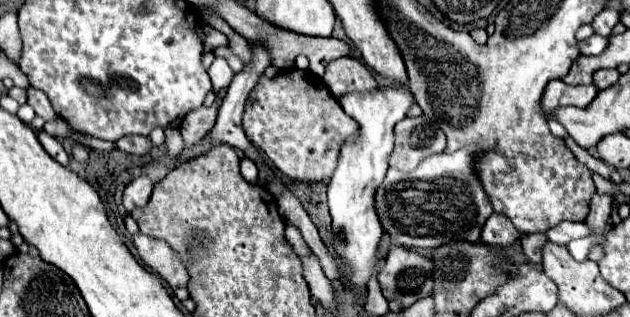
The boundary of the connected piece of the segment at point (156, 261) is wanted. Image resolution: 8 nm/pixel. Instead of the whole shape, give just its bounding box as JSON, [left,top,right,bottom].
[133,233,189,289]

